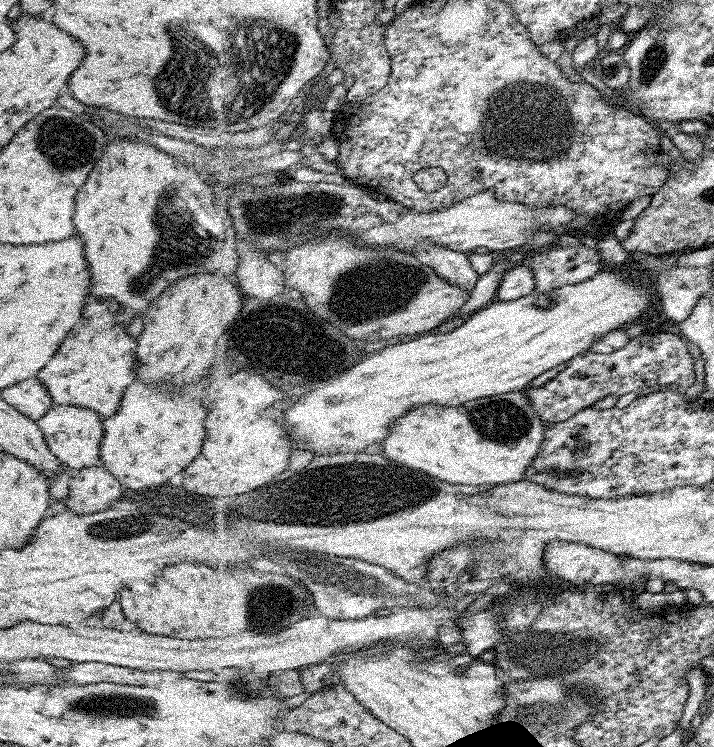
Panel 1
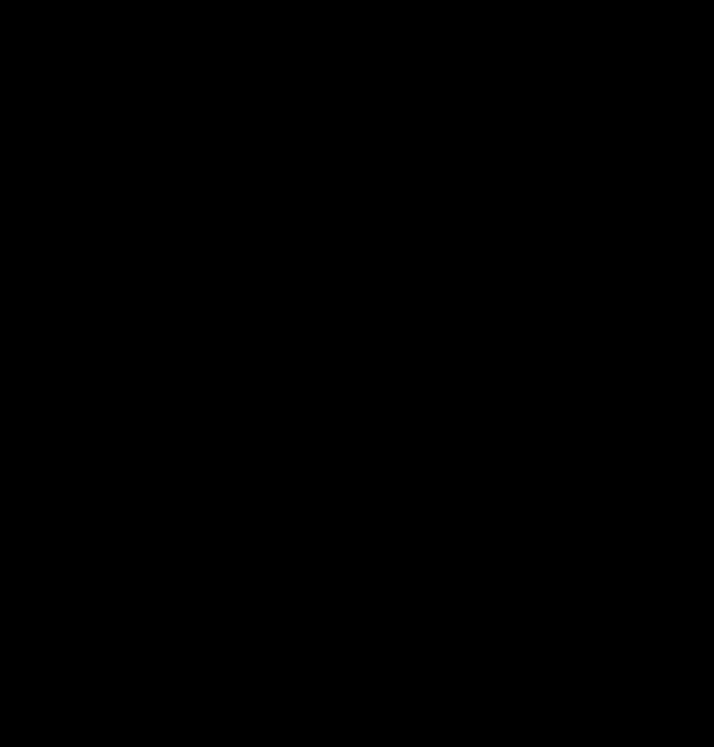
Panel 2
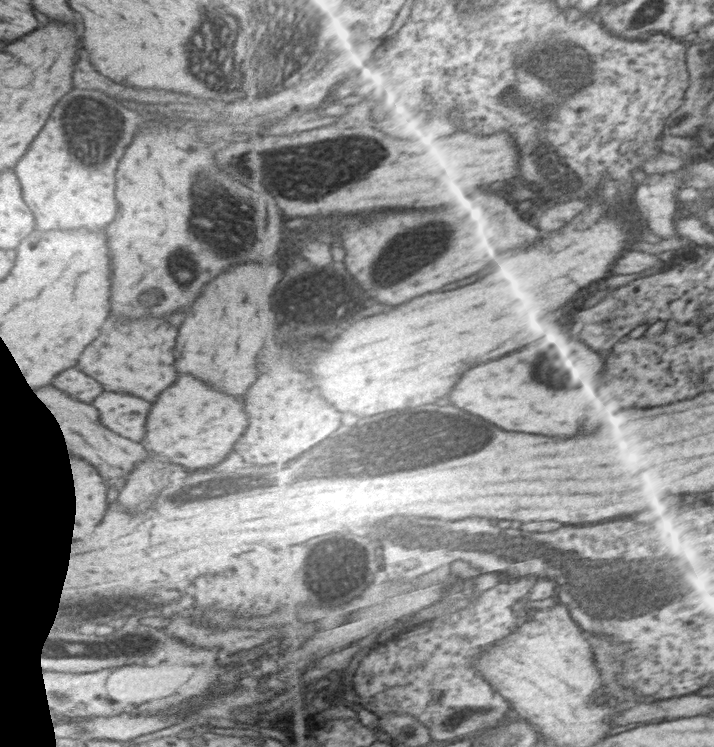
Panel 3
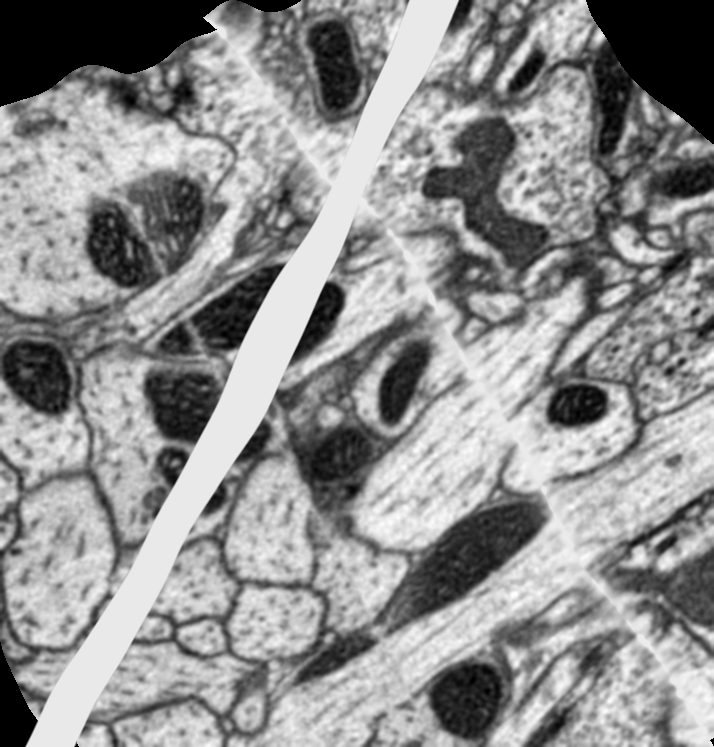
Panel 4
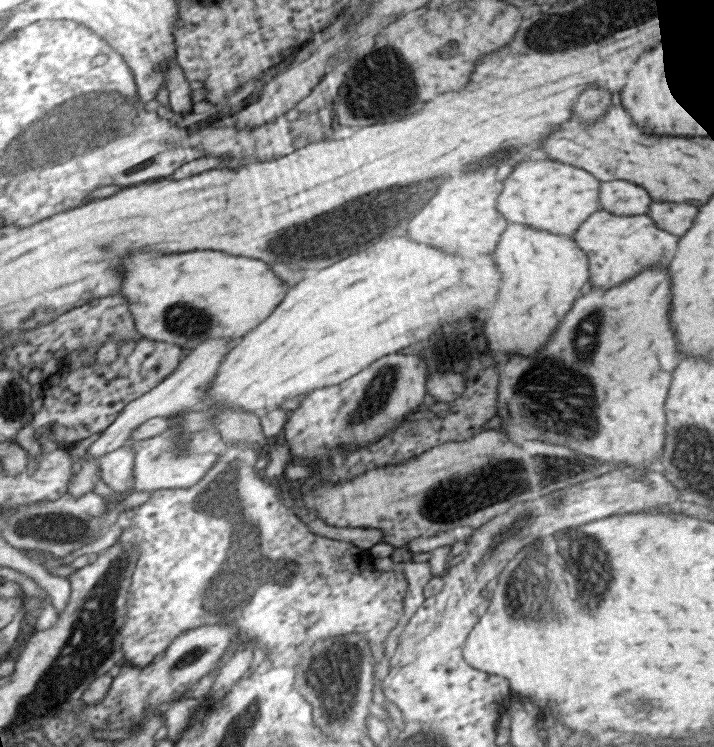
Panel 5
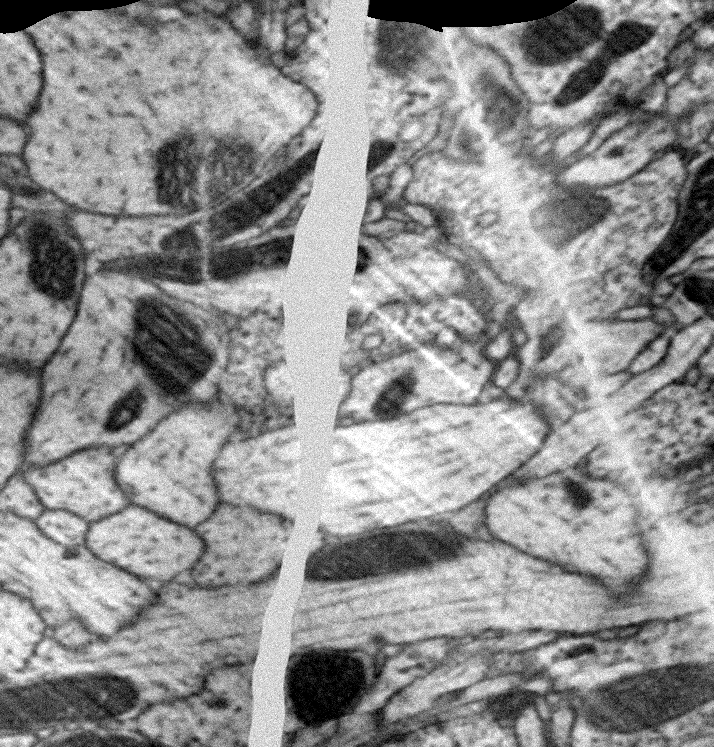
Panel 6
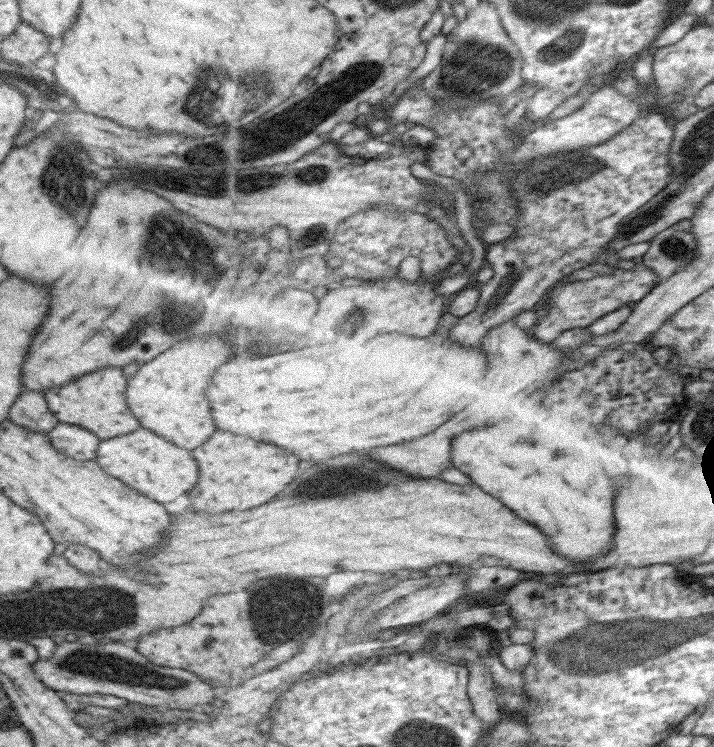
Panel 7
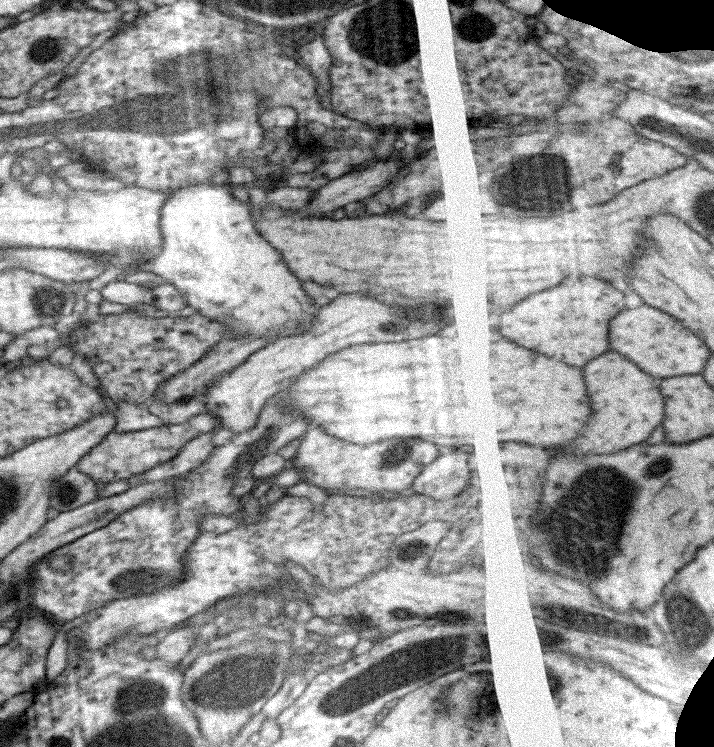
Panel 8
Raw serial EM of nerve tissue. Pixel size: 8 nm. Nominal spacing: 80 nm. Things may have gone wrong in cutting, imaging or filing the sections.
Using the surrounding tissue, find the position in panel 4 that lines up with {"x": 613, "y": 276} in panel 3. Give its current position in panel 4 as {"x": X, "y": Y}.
{"x": 606, "y": 309}

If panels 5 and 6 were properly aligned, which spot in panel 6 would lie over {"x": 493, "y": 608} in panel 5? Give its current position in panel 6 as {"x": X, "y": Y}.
{"x": 277, "y": 145}

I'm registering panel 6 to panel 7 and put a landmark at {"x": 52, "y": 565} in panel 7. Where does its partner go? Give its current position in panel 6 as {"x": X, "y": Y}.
{"x": 43, "y": 657}

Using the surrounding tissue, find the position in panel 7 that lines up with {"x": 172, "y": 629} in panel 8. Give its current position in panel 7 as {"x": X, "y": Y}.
{"x": 538, "y": 126}

